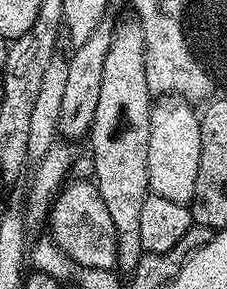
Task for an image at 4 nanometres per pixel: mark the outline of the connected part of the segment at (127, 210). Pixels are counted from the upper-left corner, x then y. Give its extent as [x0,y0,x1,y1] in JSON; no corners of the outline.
[90,17,154,273]

